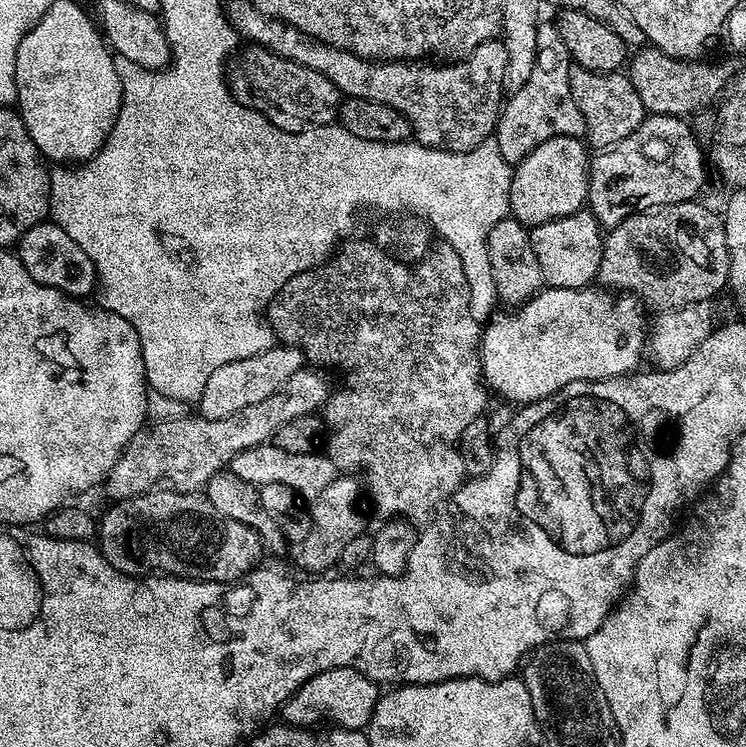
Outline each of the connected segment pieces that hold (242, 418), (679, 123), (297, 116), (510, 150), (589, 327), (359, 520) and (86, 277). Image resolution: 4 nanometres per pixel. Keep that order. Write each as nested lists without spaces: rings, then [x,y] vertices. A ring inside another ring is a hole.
[[[312,366],[299,368],[270,398],[253,402],[250,406],[230,414],[230,418],[207,420],[199,414],[185,414],[172,420],[161,420],[145,427],[124,447],[124,453],[110,470],[106,481],[108,500],[115,502],[141,496],[159,489],[163,480],[177,480],[179,491],[196,492],[203,489],[211,476],[229,467],[234,454],[250,450],[250,446],[275,441],[276,435],[287,423],[303,415],[319,413],[328,401],[330,387],[323,371]]]
[[[649,115],[639,126],[638,130],[634,130],[634,134],[630,134],[630,138],[622,138],[622,142],[618,142],[613,148],[605,148],[597,151],[591,157],[590,167],[588,169],[588,198],[587,207],[596,215],[596,220],[600,224],[601,229],[611,230],[617,228],[627,216],[632,216],[635,212],[647,212],[649,208],[661,208],[664,204],[686,203],[695,201],[700,195],[699,192],[704,188],[704,160],[706,164],[706,152],[700,149],[696,142],[696,136],[692,133],[692,128],[688,125],[687,119],[678,116],[658,116]]]
[[[248,46],[240,56],[241,64],[237,66],[236,73],[231,73],[230,87],[233,96],[239,104],[245,104],[255,112],[260,112],[274,126],[287,132],[300,132],[304,128],[317,128],[323,124],[333,123],[339,117],[342,103],[342,93],[326,74],[318,74],[318,70],[310,70],[310,66],[302,66],[293,60],[276,56],[273,52],[259,46]]]
[[[540,22],[537,26],[537,54],[530,78],[503,101],[496,120],[494,139],[508,164],[519,164],[530,150],[534,150],[534,146],[555,136],[584,136],[586,122],[582,110],[578,110],[578,102],[574,102],[574,94],[570,94],[572,65],[572,56],[566,50],[566,42],[562,42],[562,34],[558,34],[555,23]]]
[[[589,286],[587,288],[549,288],[540,289],[536,295],[530,297],[525,304],[519,305],[515,310],[500,310],[495,313],[483,325],[480,338],[480,371],[482,379],[493,393],[497,392],[504,400],[509,400],[515,406],[536,404],[547,396],[552,396],[558,390],[570,386],[570,382],[582,382],[583,380],[612,380],[616,376],[627,376],[635,373],[641,367],[640,355],[646,352],[646,320],[644,324],[644,308],[637,297],[615,290],[605,290],[600,286]]]
[[[337,475],[326,490],[311,505],[312,529],[310,534],[299,545],[300,564],[308,574],[324,574],[327,568],[332,568],[343,561],[346,546],[354,542],[354,538],[365,535],[364,516],[360,513],[360,492],[362,496],[362,484],[355,475]],[[357,480],[357,481],[356,481]]]
[[[41,222],[26,230],[18,245],[18,255],[30,278],[62,290],[70,297],[88,298],[91,292],[93,295],[97,291],[98,281],[94,262],[90,262],[86,250],[82,250],[82,246],[78,246],[78,242],[74,242],[74,238],[70,238],[70,234],[62,230],[62,226]]]

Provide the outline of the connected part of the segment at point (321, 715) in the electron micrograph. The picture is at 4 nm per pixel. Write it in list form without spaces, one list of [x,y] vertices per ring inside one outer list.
[[[336,668],[310,678],[284,703],[282,720],[294,728],[315,729],[317,726],[367,729],[382,692],[377,681],[358,674],[353,668]]]

